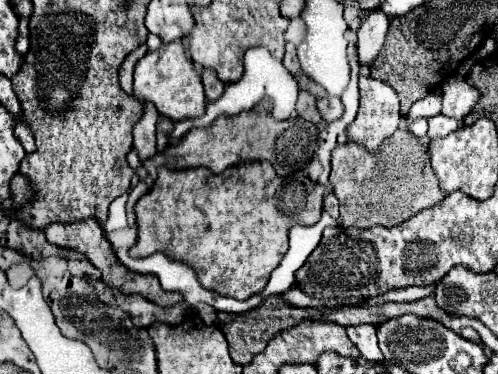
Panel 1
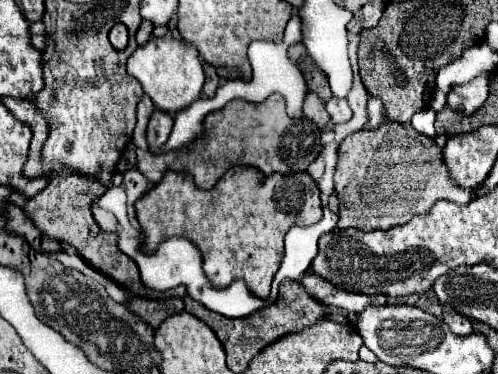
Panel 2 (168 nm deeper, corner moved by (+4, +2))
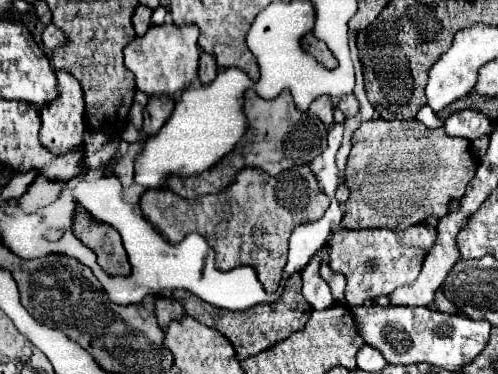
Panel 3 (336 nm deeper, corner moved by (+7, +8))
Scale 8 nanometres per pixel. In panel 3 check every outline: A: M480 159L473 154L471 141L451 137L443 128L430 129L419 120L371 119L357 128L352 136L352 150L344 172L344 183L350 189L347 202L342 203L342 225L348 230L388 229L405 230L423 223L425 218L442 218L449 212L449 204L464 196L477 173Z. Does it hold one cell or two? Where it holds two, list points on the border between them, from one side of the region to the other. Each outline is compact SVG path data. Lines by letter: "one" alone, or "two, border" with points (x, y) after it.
A: one

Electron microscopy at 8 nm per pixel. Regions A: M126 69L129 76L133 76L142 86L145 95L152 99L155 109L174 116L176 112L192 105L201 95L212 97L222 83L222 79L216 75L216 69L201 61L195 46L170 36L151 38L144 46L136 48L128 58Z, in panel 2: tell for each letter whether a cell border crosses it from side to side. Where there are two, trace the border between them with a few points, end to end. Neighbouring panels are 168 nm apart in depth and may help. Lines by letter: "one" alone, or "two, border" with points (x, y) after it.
A: two, border (204, 62), (202, 64), (204, 72), (203, 94)

